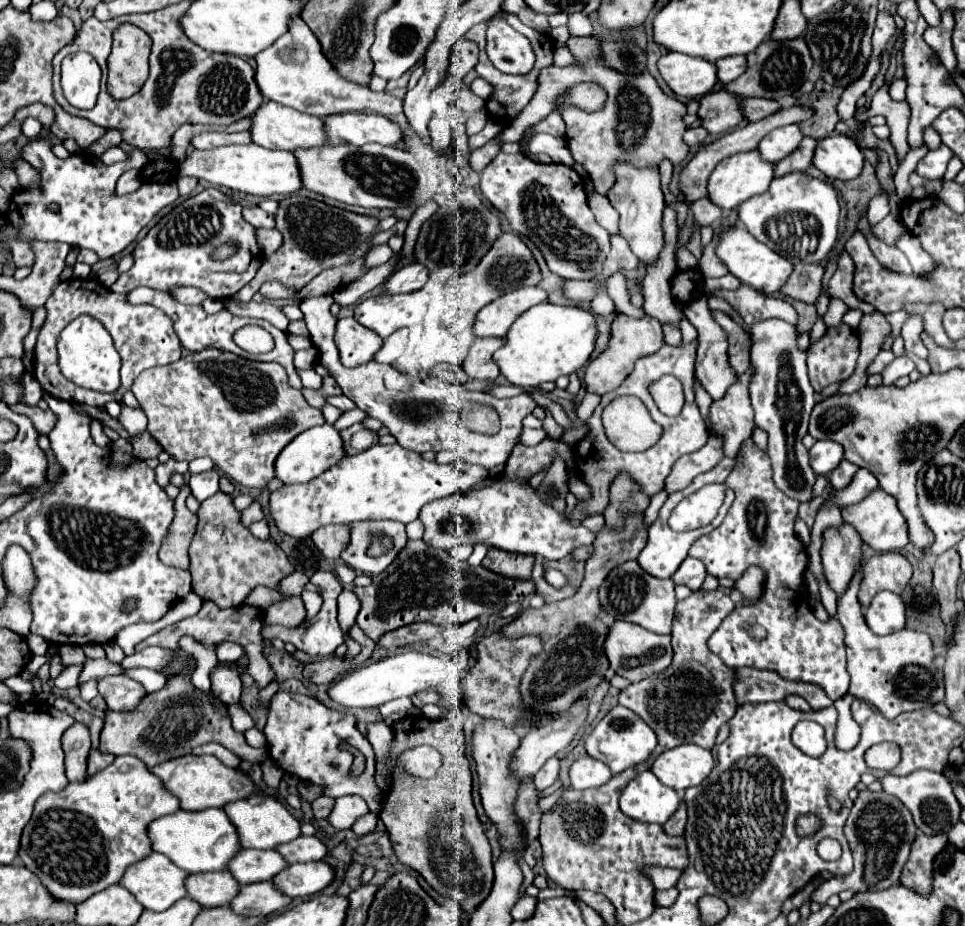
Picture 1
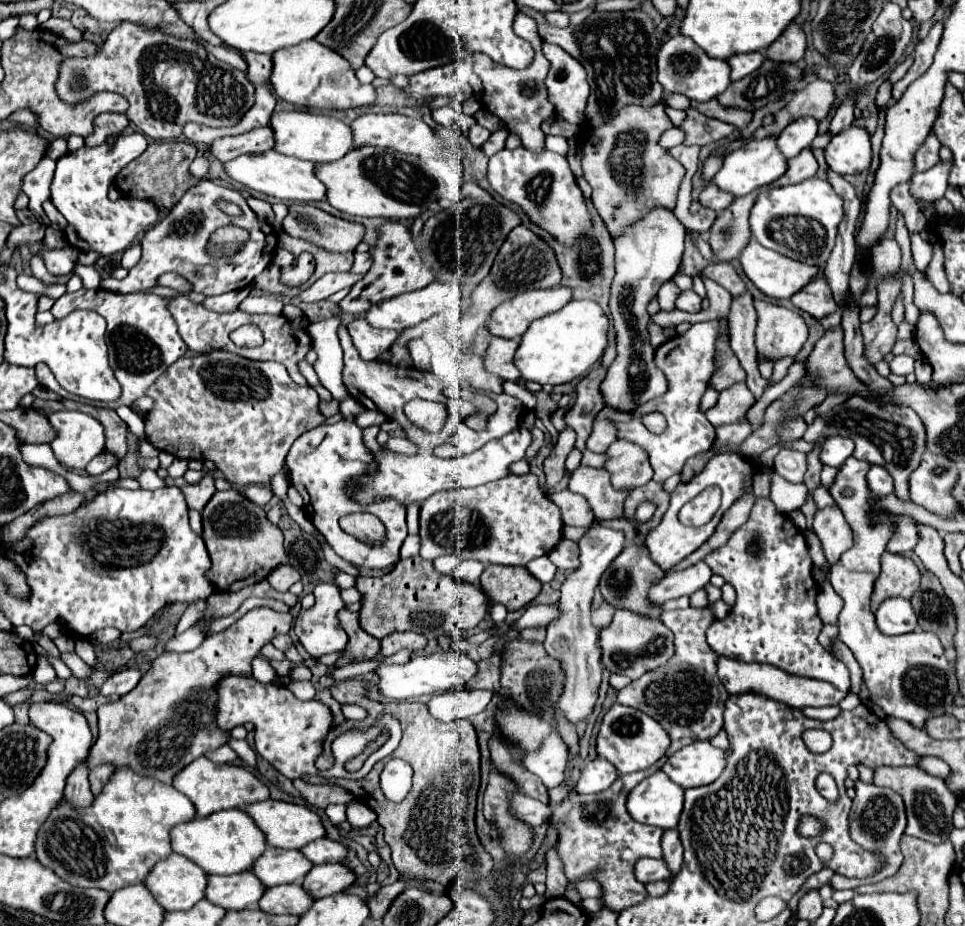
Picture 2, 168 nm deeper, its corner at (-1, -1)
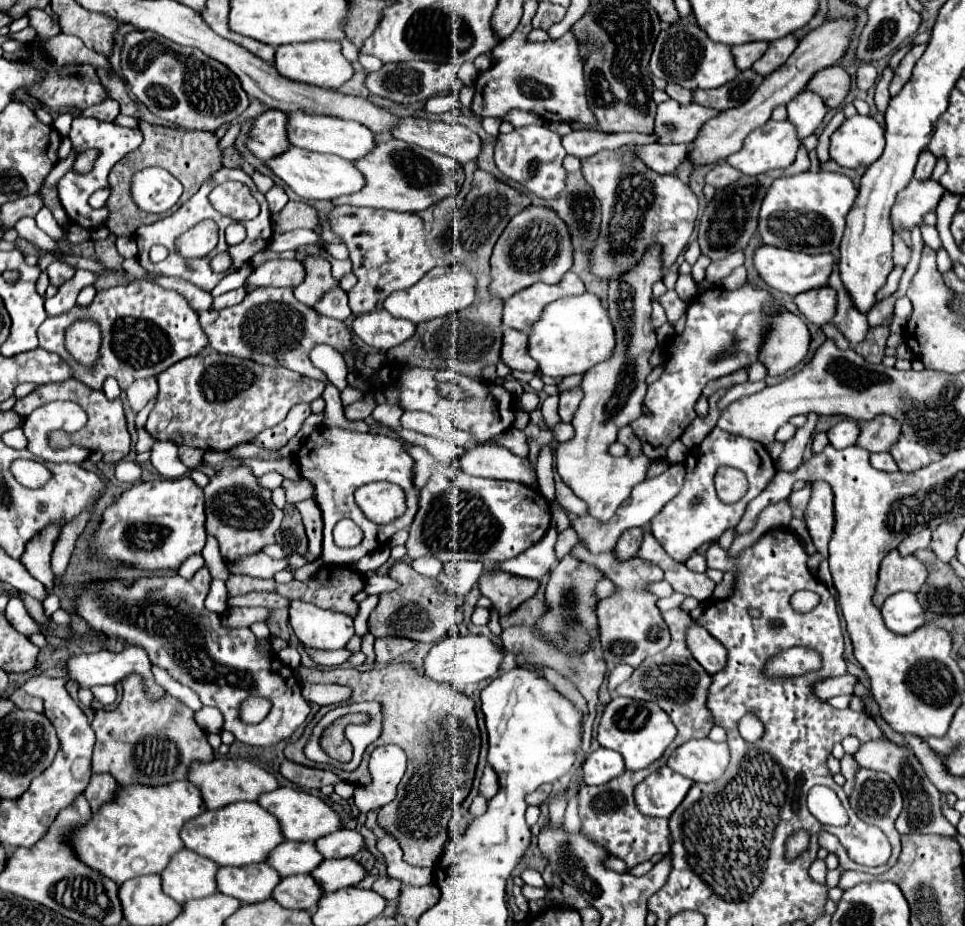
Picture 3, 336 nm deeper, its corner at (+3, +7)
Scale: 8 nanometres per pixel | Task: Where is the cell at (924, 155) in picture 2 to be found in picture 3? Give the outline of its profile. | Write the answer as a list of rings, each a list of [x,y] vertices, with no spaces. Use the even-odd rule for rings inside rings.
[[[923,149],[921,155],[919,155],[919,161],[917,161],[917,167],[915,167],[915,177],[927,179],[927,177],[933,173],[935,161],[937,161],[937,159],[933,157],[933,153],[929,153],[929,149]]]

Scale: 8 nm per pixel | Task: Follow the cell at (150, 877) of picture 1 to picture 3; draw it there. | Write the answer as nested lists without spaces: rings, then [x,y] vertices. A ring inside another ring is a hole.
[[[181,849],[181,853],[175,853],[171,857],[169,865],[165,867],[165,873],[161,873],[163,891],[177,903],[213,895],[217,891],[217,869],[219,867],[213,861],[189,849]]]

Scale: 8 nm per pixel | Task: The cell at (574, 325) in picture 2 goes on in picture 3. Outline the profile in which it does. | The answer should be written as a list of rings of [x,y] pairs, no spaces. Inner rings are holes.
[[[593,293],[577,297],[563,297],[545,307],[537,325],[529,333],[529,355],[537,361],[537,373],[563,379],[573,373],[585,373],[593,365],[611,357],[615,347],[615,333],[607,311]]]

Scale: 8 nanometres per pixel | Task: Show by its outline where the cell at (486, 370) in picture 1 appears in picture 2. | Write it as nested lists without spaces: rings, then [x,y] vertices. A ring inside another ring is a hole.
[[[493,337],[487,349],[485,357],[485,369],[499,375],[505,381],[519,381],[521,373],[513,363],[515,351],[519,343],[513,339],[503,339],[503,337]]]

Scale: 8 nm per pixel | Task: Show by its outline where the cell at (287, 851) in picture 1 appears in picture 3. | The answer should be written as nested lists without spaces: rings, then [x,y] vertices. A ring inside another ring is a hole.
[[[339,829],[337,833],[329,833],[315,841],[321,853],[335,853],[335,857],[353,857],[359,849],[363,849],[363,837],[351,829]]]

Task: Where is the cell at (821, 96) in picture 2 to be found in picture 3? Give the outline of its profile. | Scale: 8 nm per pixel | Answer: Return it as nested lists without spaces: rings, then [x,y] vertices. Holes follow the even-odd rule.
[[[833,65],[827,69],[821,69],[813,79],[807,83],[805,91],[813,91],[825,101],[827,107],[839,107],[851,87],[851,77],[845,73],[843,67]]]

